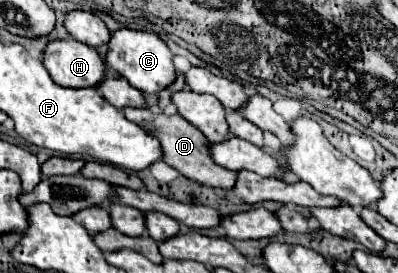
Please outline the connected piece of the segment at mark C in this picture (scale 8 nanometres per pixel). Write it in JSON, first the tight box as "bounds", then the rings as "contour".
{"bounds":[106,28,176,94],"contour":[[[122,28],[112,34],[112,40],[108,44],[106,64],[116,72],[120,72],[140,92],[156,94],[176,80],[176,68],[172,58],[174,54],[168,50],[164,40],[158,38],[154,32],[138,32],[138,30]]]}

